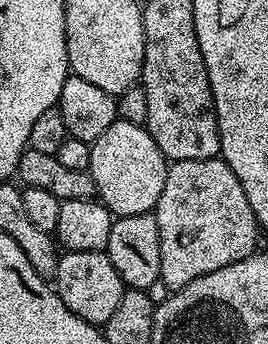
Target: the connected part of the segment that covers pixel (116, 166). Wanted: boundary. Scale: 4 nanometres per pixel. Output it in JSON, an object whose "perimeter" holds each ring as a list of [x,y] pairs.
{"perimeter":[[[119,120],[90,143],[89,174],[95,182],[97,201],[119,218],[153,211],[160,200],[160,192],[164,192],[167,169],[168,160],[160,148],[156,148],[156,140],[152,140],[145,126]]]}

